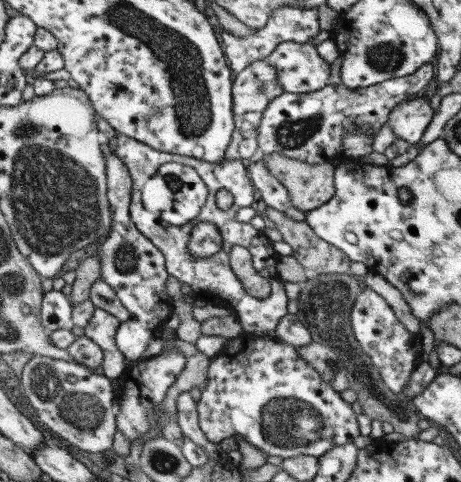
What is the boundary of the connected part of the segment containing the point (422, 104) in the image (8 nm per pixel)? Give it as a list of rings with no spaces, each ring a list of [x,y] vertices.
[[[424,97],[405,98],[389,111],[387,122],[396,139],[416,145],[423,138],[435,110]]]

